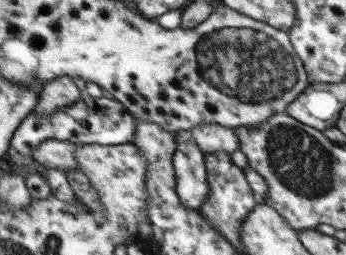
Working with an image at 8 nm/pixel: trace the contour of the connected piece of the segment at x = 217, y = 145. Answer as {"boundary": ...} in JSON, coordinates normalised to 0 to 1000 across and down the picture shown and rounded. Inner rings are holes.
{"boundary":[[[624,486],[575,490],[558,498],[549,522],[590,608],[621,600],[621,592],[650,592],[668,604],[691,584],[691,545],[676,502]]]}

